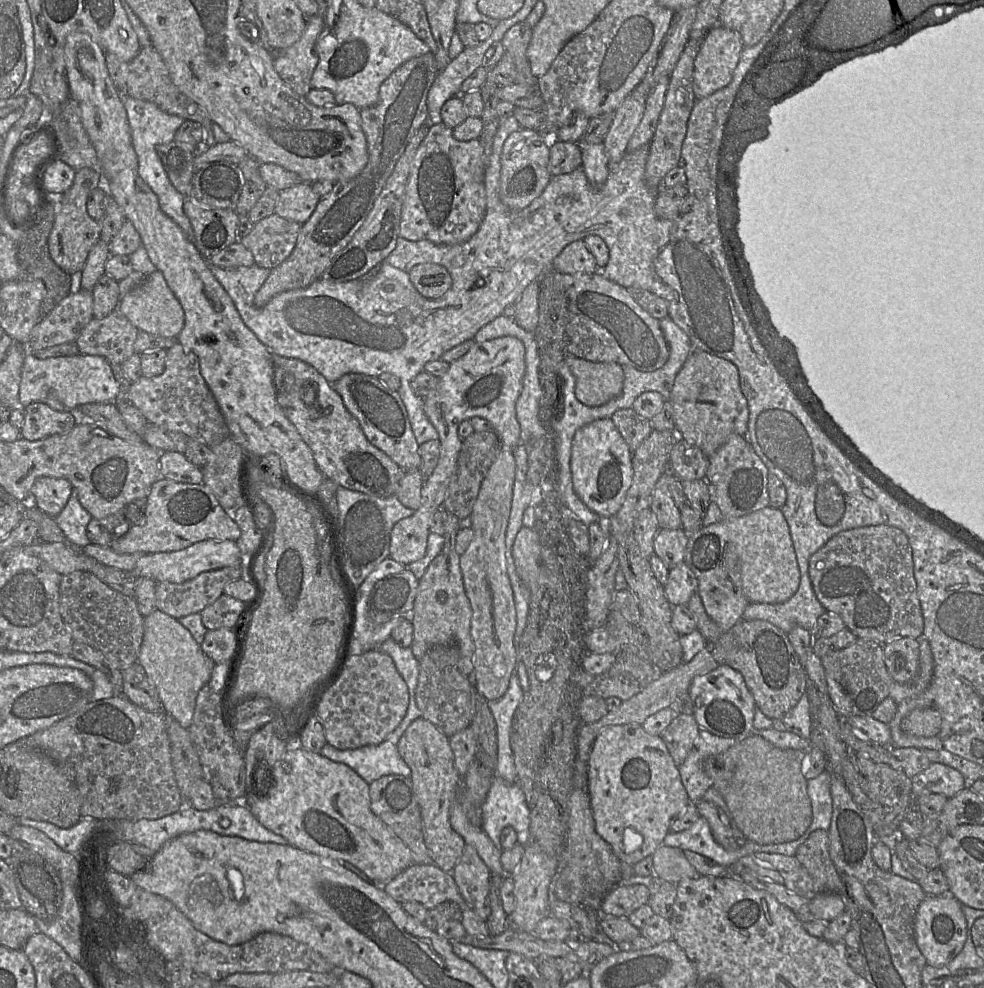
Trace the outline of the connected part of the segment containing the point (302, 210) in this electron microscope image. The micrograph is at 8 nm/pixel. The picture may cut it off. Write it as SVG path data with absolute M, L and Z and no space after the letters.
M302 182L279 191L274 213L287 220L304 224L313 214L320 201L312 184Z

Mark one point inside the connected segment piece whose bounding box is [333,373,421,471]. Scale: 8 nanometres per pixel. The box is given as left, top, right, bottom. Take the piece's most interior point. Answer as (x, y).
(380, 411)

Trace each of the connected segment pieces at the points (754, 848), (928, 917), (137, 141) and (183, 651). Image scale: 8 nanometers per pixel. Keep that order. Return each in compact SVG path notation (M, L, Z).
M699 816L695 824L682 832L668 832L664 837L663 844L681 850L689 850L702 855L714 863L729 868L737 860L744 856L753 856L756 853L776 853L795 857L797 848L805 842L811 833L804 833L799 839L782 843L761 845L747 840L735 850L726 850L713 839L708 822Z
M950 893L940 896L926 896L918 908L914 922L917 946L932 967L947 966L962 951L967 938L967 921L962 904Z
M122 96L122 103L126 110L131 130L132 145L138 159L138 173L140 177L157 195L161 210L182 229L188 240L193 242L194 231L190 220L183 210L186 196L175 189L156 151L156 146L174 141L175 133L185 119L164 112L152 102L136 99L131 96Z
M159 610L144 617L144 635L137 661L155 686L163 712L188 729L197 694L209 682L216 663L202 651L188 629Z

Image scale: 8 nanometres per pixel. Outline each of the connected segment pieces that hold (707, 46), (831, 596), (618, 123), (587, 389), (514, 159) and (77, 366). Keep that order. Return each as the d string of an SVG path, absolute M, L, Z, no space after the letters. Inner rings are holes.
M719 24L706 33L694 60L696 100L725 87L732 79L744 45L739 32Z
M878 525L840 532L810 557L809 576L819 602L826 611L840 616L857 638L884 645L904 637L923 637L924 622L913 572L912 549L901 530Z
M634 91L614 112L614 119L603 144L610 163L618 163L627 153L627 145L643 116L647 96Z
M567 355L565 362L576 380L575 395L583 404L601 406L621 394L624 372L620 364L593 362L573 355Z
M521 128L505 140L501 154L499 197L509 209L518 211L539 197L552 175L548 170L550 137L544 132Z
M25 348L18 397L18 405L22 408L55 397L66 410L73 411L84 404L114 402L118 393L111 365L103 357L77 354L40 360Z

